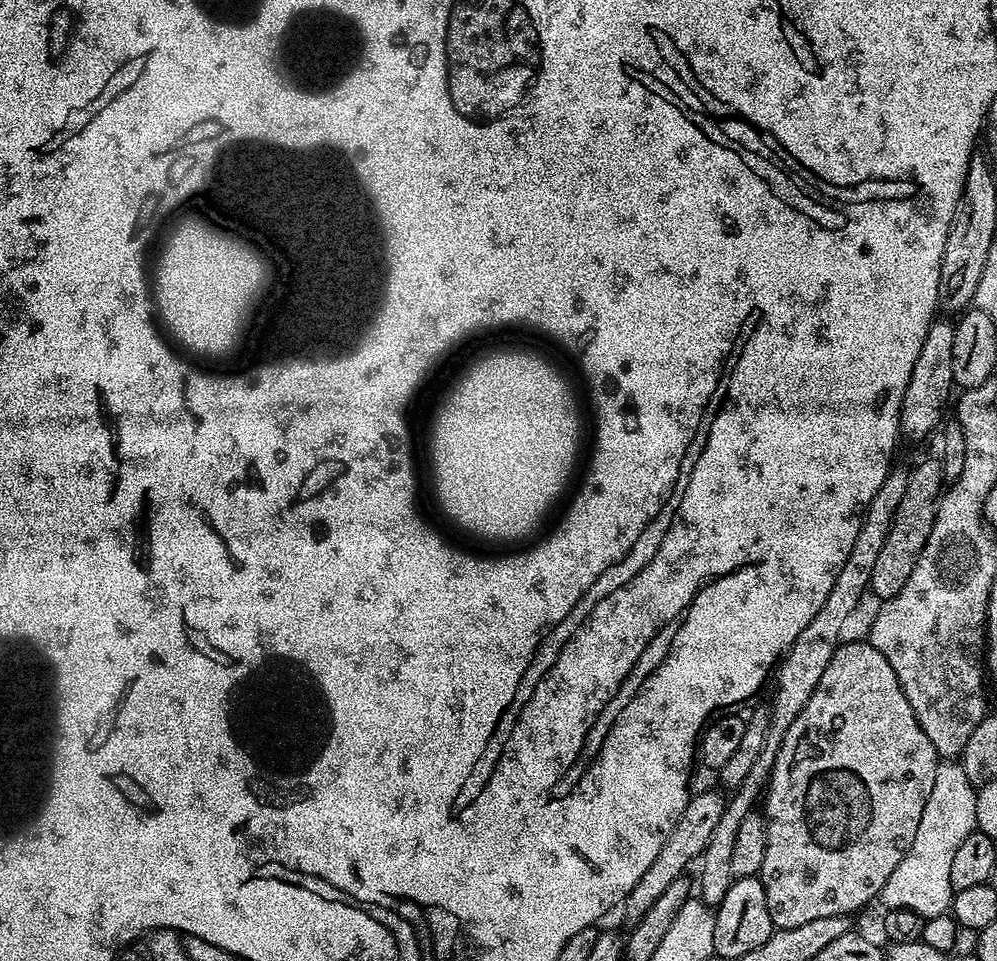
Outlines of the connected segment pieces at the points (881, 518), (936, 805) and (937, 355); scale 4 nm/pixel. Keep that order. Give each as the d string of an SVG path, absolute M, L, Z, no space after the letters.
M896 466L889 471L886 482L882 482L878 494L874 494L870 506L864 512L864 521L858 530L858 538L854 538L854 546L850 550L850 558L846 558L841 572L838 573L838 578L834 578L834 586L830 590L826 602L822 602L822 610L818 610L818 614L814 614L814 618L810 618L810 626L806 626L806 630L802 630L802 634L798 634L798 638L794 638L794 642L788 647L787 652L784 653L778 667L775 669L774 684L776 680L776 689L772 692L772 704L770 703L770 730L766 734L766 746L762 746L762 752L758 754L758 759L754 761L750 774L746 774L742 786L735 788L731 795L727 797L722 810L722 818L719 820L718 826L714 826L714 834L710 834L710 842L706 846L703 856L698 861L698 867L700 867L698 896L699 899L709 906L720 904L722 898L726 898L726 890L730 890L734 879L730 870L730 861L734 851L734 842L738 835L738 826L742 826L742 818L746 818L757 807L758 801L761 799L768 783L768 777L772 775L772 767L778 758L778 750L782 746L782 738L786 738L786 730L790 730L790 726L794 726L794 718L798 718L798 714L802 714L802 706L806 706L806 702L810 702L810 694L814 694L818 682L822 682L822 673L826 671L826 666L830 666L830 658L834 658L837 648L842 643L840 635L843 634L844 627L848 624L848 619L855 614L856 607L859 606L864 592L866 596L866 593L869 591L868 583L870 582L870 574L874 574L874 562L878 562L878 554L882 551L882 546L886 546L886 534L890 534L890 522L894 522L894 510L898 510L898 502L902 502L902 494L906 494L907 481L908 472L905 469L902 470L899 466Z
M948 758L937 763L934 786L930 790L930 798L926 798L925 808L922 809L914 842L910 842L906 858L898 862L894 874L886 878L886 886L882 886L880 891L878 900L879 903L884 903L885 909L914 910L914 914L925 918L943 916L951 909L954 889L950 882L950 870L958 846L962 846L962 842L966 842L966 838L970 838L970 834L976 831L976 790L970 778L966 778L966 770L962 770L955 759Z
M944 318L933 320L930 330L926 330L926 342L922 342L922 354L918 354L918 362L914 362L914 374L910 374L910 382L906 386L906 394L900 407L900 436L909 436L912 440L924 440L932 431L939 429L942 424L940 411L948 400L948 391L954 388L954 330L955 323L947 324Z

